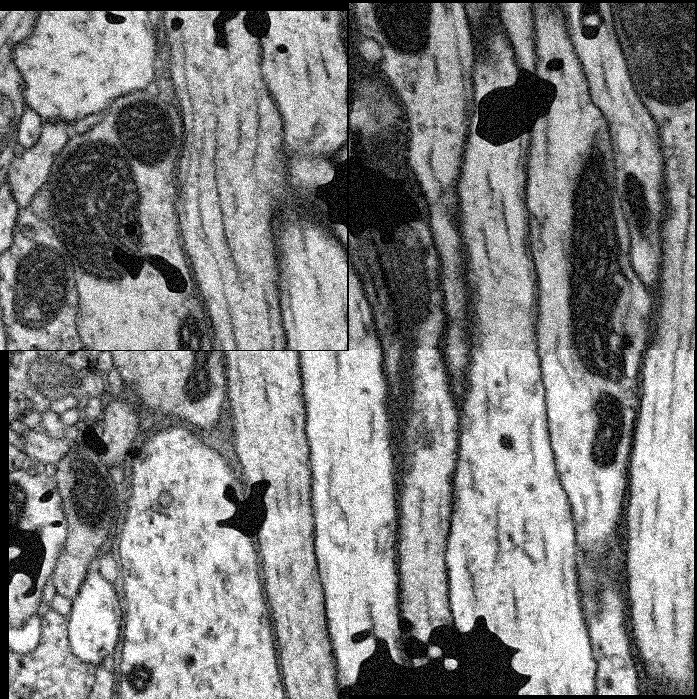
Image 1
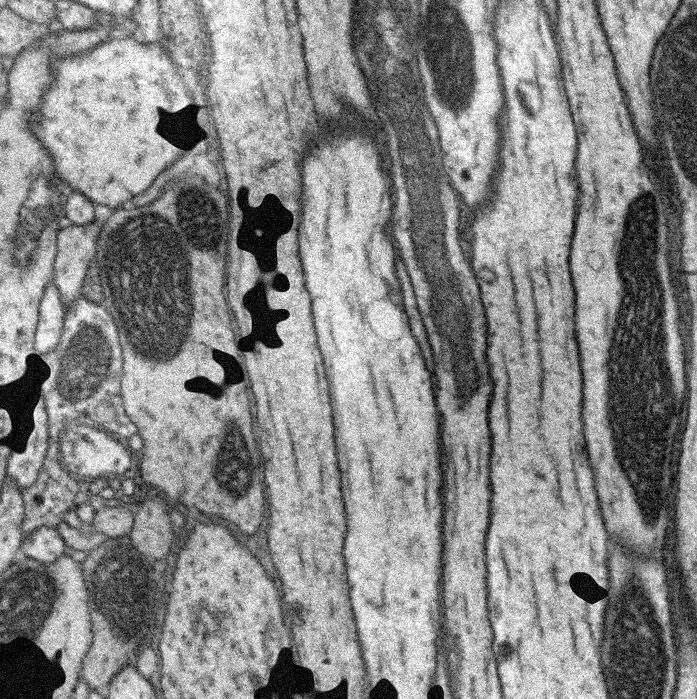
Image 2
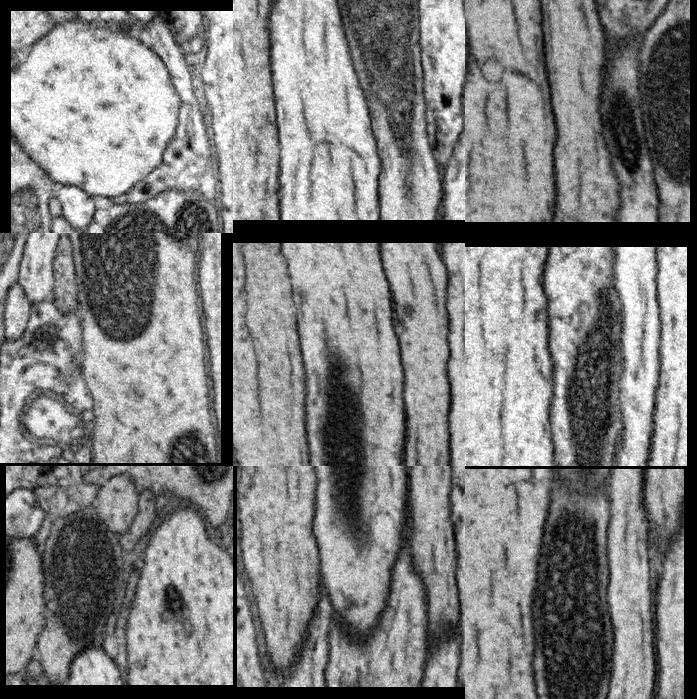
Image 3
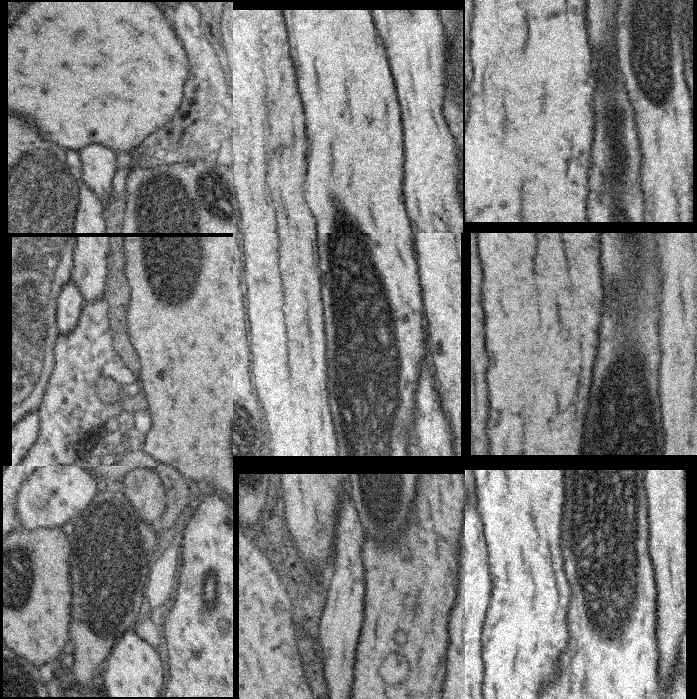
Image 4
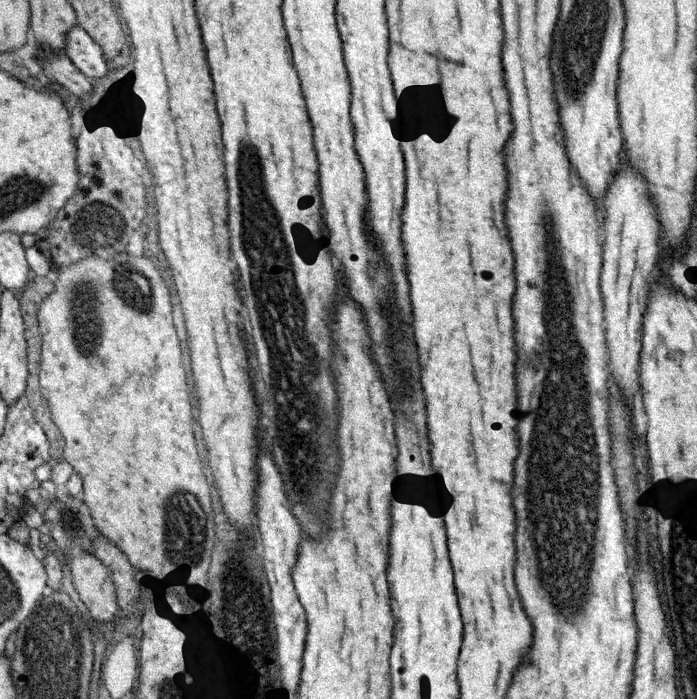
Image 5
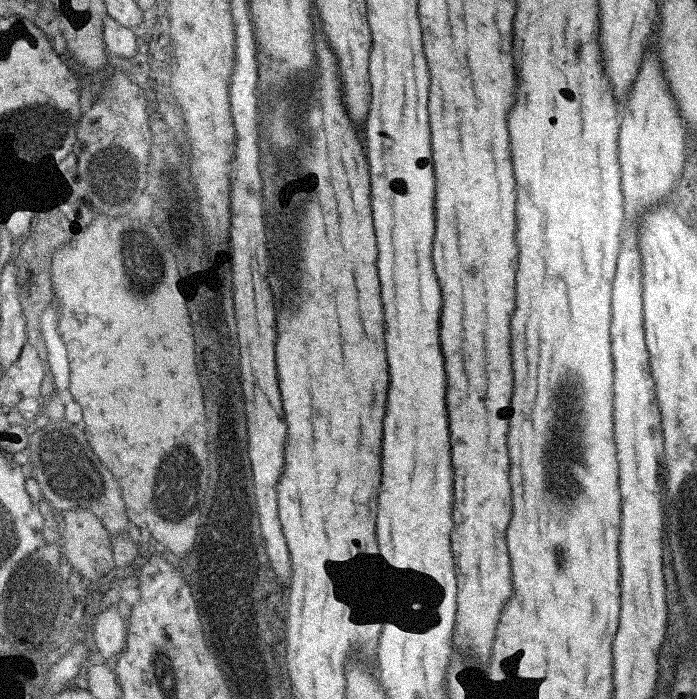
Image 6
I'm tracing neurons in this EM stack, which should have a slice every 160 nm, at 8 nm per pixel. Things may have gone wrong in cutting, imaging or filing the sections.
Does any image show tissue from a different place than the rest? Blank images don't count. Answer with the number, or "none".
none

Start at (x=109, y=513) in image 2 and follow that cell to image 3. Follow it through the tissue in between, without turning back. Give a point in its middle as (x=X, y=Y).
(x=135, y=248)

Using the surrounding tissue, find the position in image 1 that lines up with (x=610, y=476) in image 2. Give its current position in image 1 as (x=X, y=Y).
(x=559, y=389)

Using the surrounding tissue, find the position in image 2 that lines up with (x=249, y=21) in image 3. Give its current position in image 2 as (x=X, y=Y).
(x=249, y=51)

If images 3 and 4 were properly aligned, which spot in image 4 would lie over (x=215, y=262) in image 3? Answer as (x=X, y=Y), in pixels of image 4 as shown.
(x=258, y=230)

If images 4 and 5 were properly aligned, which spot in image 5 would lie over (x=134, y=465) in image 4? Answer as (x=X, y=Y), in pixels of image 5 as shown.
(x=74, y=539)

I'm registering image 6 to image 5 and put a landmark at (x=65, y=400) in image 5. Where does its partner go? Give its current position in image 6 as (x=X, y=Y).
(x=74, y=340)

